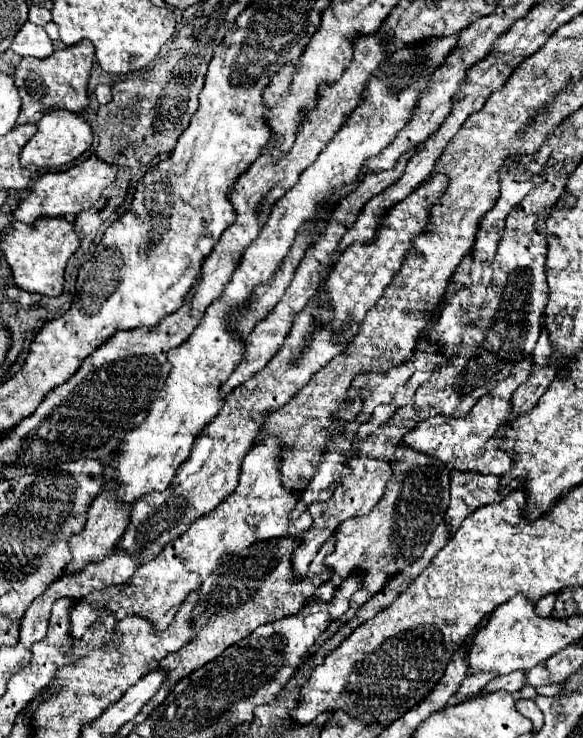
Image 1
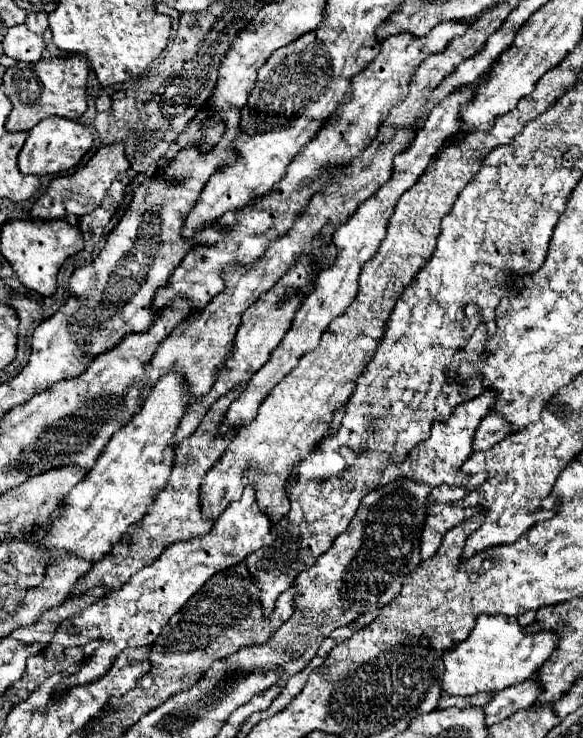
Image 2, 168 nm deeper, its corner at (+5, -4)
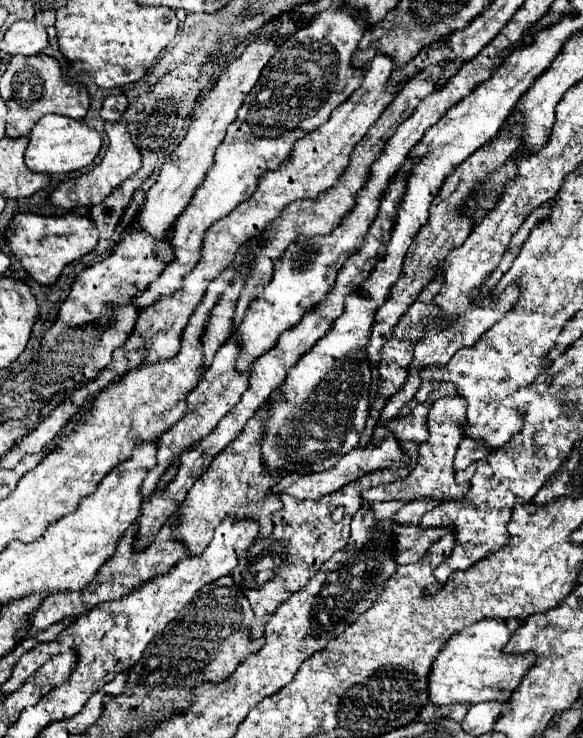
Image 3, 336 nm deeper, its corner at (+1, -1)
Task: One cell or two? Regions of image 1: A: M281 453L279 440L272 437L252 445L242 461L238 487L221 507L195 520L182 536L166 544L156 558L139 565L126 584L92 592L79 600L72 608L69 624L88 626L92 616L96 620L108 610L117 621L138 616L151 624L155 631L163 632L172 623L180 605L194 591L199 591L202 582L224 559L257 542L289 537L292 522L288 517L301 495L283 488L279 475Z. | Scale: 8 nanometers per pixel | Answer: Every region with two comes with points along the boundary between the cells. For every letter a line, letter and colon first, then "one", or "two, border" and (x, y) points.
A: one

